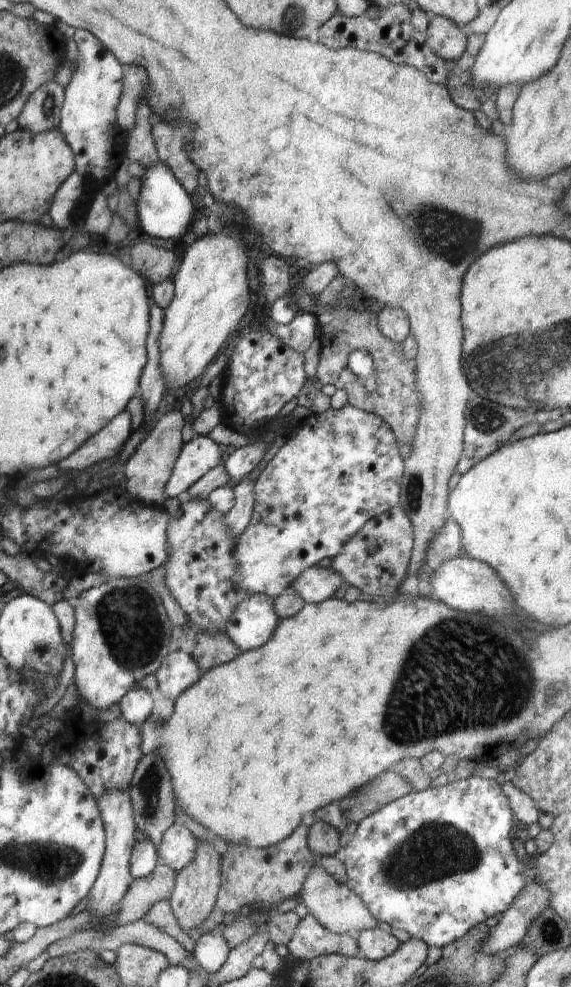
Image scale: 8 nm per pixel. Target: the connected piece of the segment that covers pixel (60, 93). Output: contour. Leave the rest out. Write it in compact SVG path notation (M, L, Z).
M56 81L41 86L17 118L19 128L34 133L48 132L61 125L61 110L64 108L65 89Z

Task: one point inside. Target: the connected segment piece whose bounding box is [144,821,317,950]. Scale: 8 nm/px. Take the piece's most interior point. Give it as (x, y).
(254, 877)

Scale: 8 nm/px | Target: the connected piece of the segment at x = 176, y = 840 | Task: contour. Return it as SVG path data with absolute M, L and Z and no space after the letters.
M176 820L162 836L157 848L157 860L176 871L182 870L196 856L198 841L180 820Z

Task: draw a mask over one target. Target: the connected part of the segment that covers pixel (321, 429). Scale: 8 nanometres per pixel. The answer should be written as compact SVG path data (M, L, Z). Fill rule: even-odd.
M345 405L340 409L330 407L320 414L310 414L296 430L294 434L282 444L282 447L274 454L274 457L267 462L266 468L262 470L260 476L255 480L254 485L254 508L250 524L241 532L235 540L234 558L238 562L238 588L246 590L246 593L260 593L268 596L277 597L286 589L290 588L292 582L304 572L316 566L324 558L336 558L342 546L348 542L374 516L384 514L390 508L400 505L402 470L404 470L404 460L398 450L399 444L386 422L376 414L356 409L353 406Z

